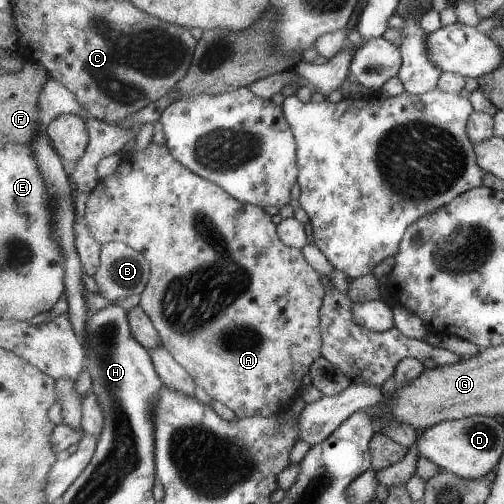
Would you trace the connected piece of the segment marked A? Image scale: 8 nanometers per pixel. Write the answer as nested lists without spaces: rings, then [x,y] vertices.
[[[151,142],[149,144],[149,148],[145,148],[143,152],[137,152],[137,154],[131,154],[129,159],[121,160],[121,166],[119,166],[119,170],[115,172],[115,174],[111,174],[111,176],[107,176],[107,178],[103,178],[100,180],[99,184],[95,186],[95,188],[90,192],[87,196],[86,208],[84,217],[87,221],[87,226],[89,226],[89,230],[91,230],[91,234],[95,236],[95,238],[102,244],[107,244],[113,241],[119,241],[123,244],[129,245],[131,248],[138,250],[139,252],[143,252],[145,258],[149,260],[152,264],[152,275],[149,280],[148,287],[145,288],[143,294],[140,296],[139,305],[143,307],[143,310],[147,312],[147,314],[153,320],[153,324],[155,324],[155,328],[159,330],[159,336],[161,336],[161,342],[163,342],[164,347],[173,354],[175,360],[187,370],[187,372],[195,379],[195,382],[199,387],[202,387],[206,393],[214,400],[219,400],[231,408],[231,410],[235,411],[235,414],[238,418],[249,418],[251,416],[271,416],[271,414],[283,413],[284,410],[288,408],[288,406],[292,403],[292,398],[295,398],[298,394],[301,393],[301,382],[303,382],[303,378],[305,378],[305,374],[310,374],[310,370],[312,364],[316,362],[316,360],[322,356],[322,348],[323,348],[323,338],[321,334],[321,308],[323,308],[323,303],[325,300],[325,295],[327,291],[328,284],[323,280],[323,277],[307,262],[307,258],[303,254],[302,249],[298,249],[295,247],[290,247],[285,244],[284,240],[281,240],[278,231],[278,224],[275,224],[273,220],[271,220],[271,216],[263,210],[261,206],[255,206],[254,204],[246,204],[244,205],[240,200],[237,200],[234,196],[231,196],[224,188],[221,188],[219,184],[215,184],[202,176],[199,176],[196,172],[193,172],[190,168],[187,168],[184,164],[181,164],[178,160],[175,160],[171,150],[165,144],[155,144],[155,142]]]

